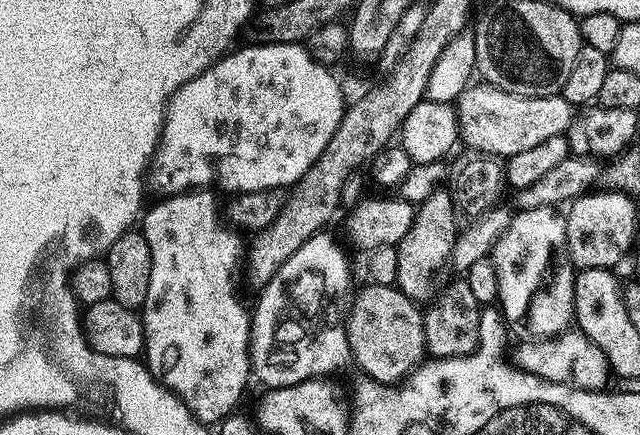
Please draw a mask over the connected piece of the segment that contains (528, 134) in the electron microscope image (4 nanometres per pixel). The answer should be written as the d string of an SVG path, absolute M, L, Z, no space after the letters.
M489 84L467 86L457 100L456 109L461 141L466 141L474 149L471 151L498 160L516 156L516 152L525 152L528 148L536 148L557 134L565 134L572 117L568 100L559 95L525 98Z

